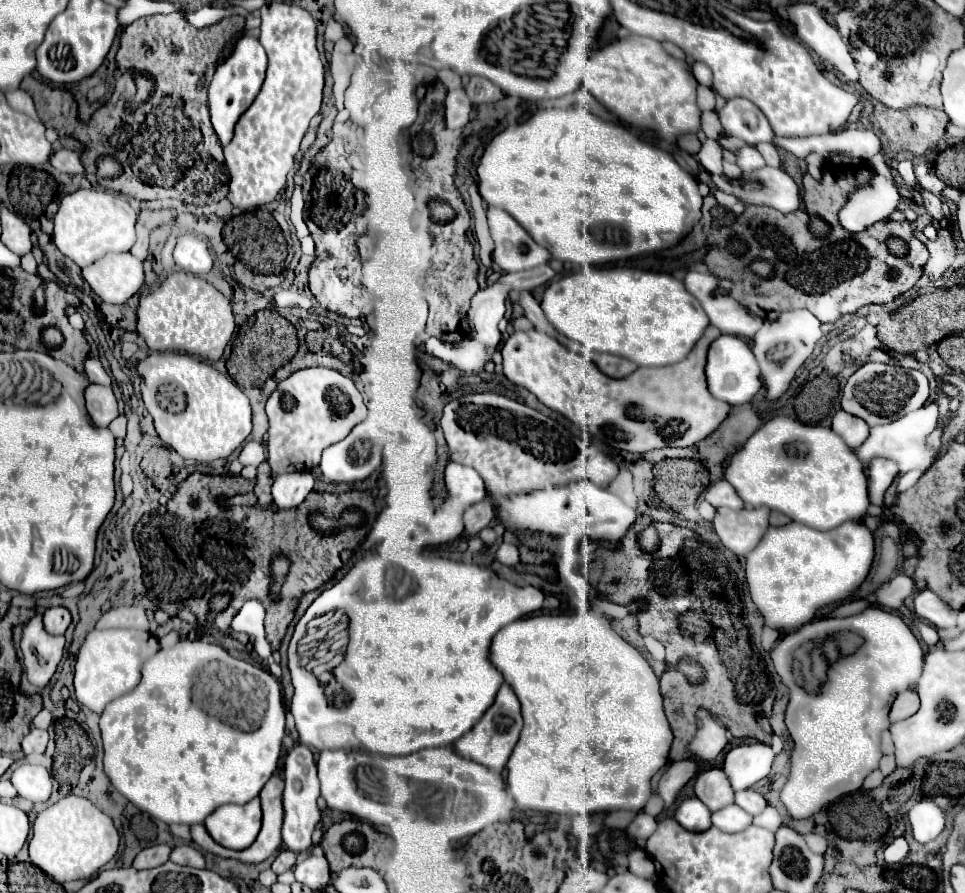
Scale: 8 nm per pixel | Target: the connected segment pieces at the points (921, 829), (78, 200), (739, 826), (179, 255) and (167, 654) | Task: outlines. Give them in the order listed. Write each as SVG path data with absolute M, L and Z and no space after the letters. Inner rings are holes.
M924 798L910 808L910 824L918 842L930 842L944 830L946 818L930 798Z
M76 190L66 194L54 218L56 248L80 268L90 266L108 252L128 252L136 242L136 212L132 206L106 190Z
M732 804L712 814L712 824L722 832L740 832L752 824L752 816L744 812L740 806Z
M184 234L178 238L178 244L174 248L174 260L180 270L196 276L208 274L214 264L208 244L194 234Z
M184 638L176 646L168 650L162 648L158 654L154 654L150 660L144 662L140 684L130 694L120 696L106 706L106 710L100 716L100 730L104 740L104 772L108 774L114 788L154 820L162 820L166 824L192 826L192 824L204 824L204 818L208 818L208 814L212 814L216 806L246 804L258 796L260 788L264 788L270 776L278 770L278 760L282 756L282 740L286 736L286 708L282 702L282 688L268 670L262 670L258 666L252 666L244 660L230 656L228 650L220 644L210 644L202 638L196 640Z

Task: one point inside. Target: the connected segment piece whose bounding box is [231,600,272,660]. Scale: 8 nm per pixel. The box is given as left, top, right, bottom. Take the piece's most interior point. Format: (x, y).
(250, 618)

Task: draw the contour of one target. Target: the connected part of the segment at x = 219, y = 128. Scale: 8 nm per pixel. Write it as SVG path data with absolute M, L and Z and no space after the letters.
M244 34L242 38L238 38L230 58L216 68L212 82L208 86L208 106L210 106L212 126L222 142L222 146L230 142L234 124L238 122L242 112L248 110L248 106L254 102L256 94L260 92L260 86L262 86L264 74L266 74L266 66L268 66L268 58L266 58L266 52L264 52L262 44L258 42L258 38Z

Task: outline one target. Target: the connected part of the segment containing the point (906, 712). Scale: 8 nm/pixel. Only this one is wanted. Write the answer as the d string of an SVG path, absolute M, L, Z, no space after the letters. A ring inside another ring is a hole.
M906 690L906 692L898 694L896 702L892 704L892 710L890 710L890 722L904 720L904 718L916 714L918 708L920 708L920 698L916 698L916 692L914 692L914 690Z

